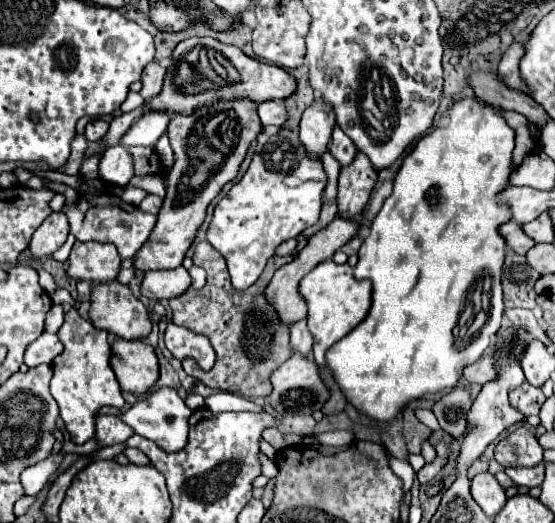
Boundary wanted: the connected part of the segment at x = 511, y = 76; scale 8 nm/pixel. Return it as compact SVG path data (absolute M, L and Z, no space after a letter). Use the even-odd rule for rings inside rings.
M515 42L507 48L507 52L503 54L503 58L499 62L497 74L509 88L527 88L525 82L521 80L521 74L519 74L519 62L521 62L523 54L525 54L525 44Z

